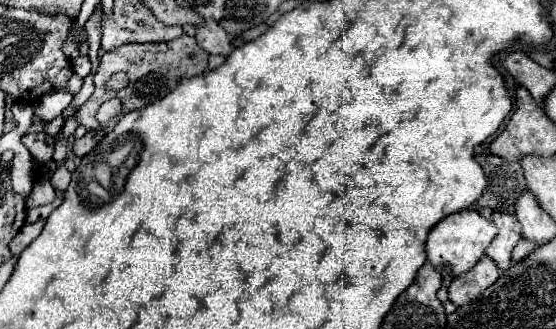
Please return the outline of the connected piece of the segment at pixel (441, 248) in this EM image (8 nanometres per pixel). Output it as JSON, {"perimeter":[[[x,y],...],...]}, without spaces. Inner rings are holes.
{"perimeter":[[[465,209],[459,213],[453,213],[445,219],[441,219],[427,235],[427,243],[425,243],[425,253],[427,253],[427,261],[435,267],[435,271],[443,277],[443,279],[455,279],[463,273],[467,273],[483,255],[485,249],[489,247],[489,243],[495,239],[497,235],[497,227],[493,221],[481,217],[477,211],[473,209]]]}

